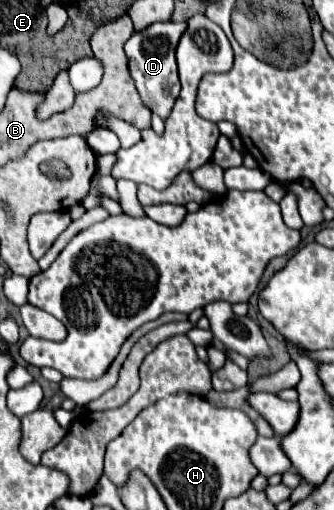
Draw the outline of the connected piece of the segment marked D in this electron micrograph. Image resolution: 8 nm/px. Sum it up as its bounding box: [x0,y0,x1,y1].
[125,21,187,119]

